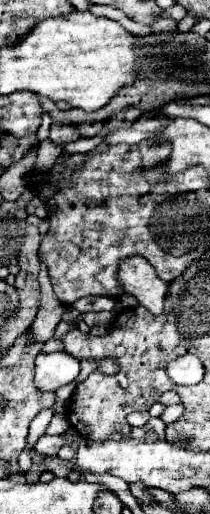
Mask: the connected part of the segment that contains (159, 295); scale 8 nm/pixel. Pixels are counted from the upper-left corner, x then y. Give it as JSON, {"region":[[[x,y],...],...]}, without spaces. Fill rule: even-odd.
{"region":[[[134,255],[130,259],[124,259],[120,263],[118,279],[124,291],[134,295],[142,307],[146,307],[154,315],[162,313],[170,283],[162,281],[144,257]]]}

